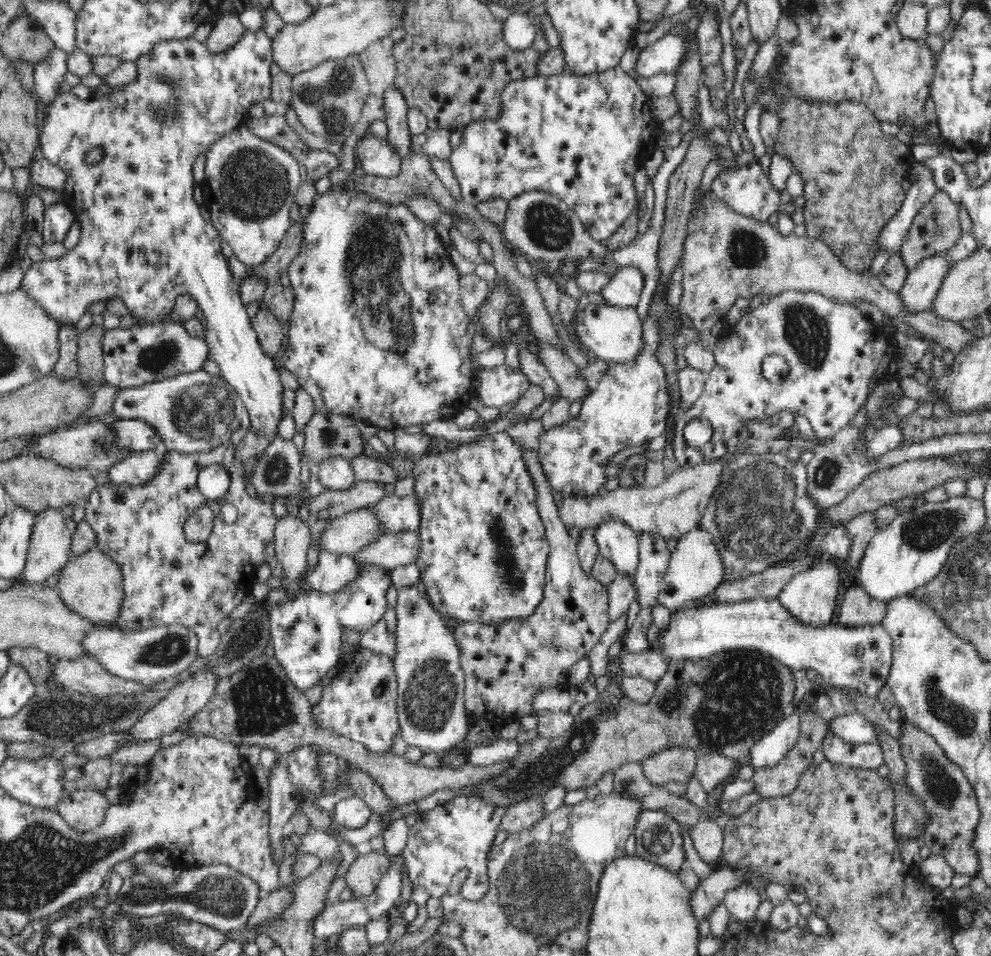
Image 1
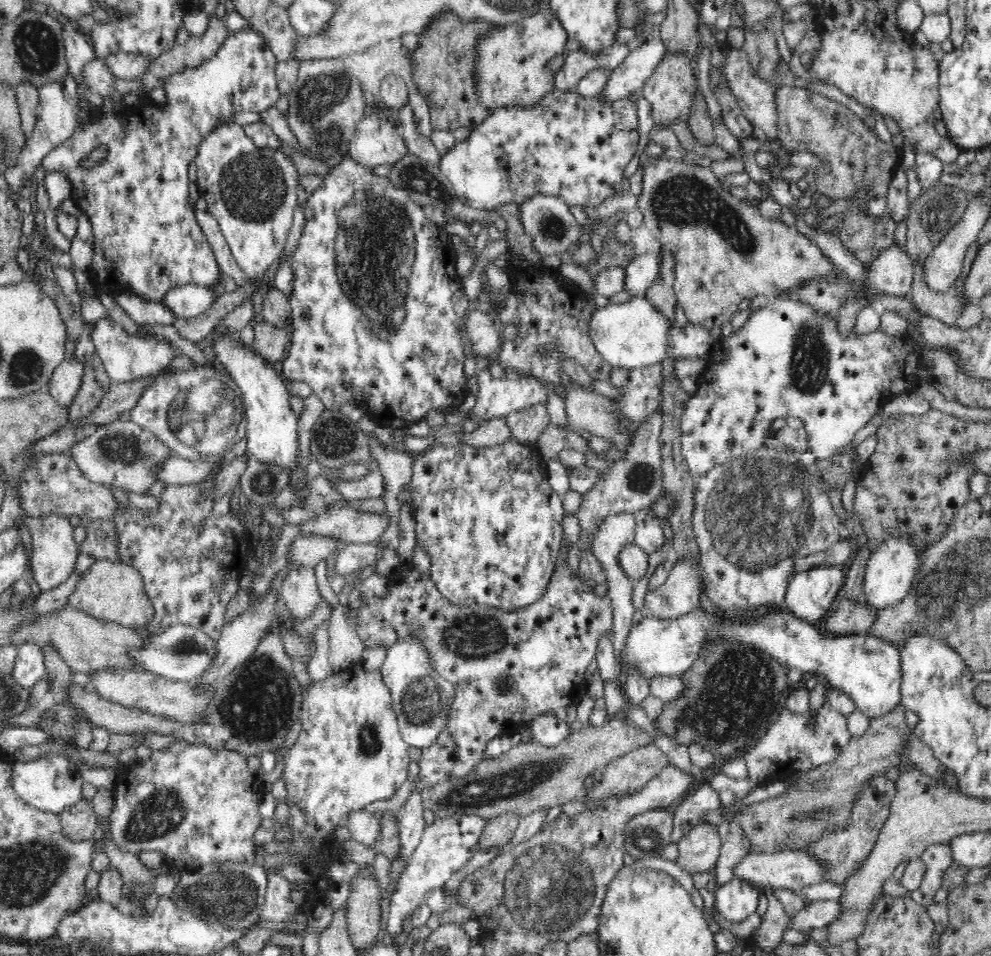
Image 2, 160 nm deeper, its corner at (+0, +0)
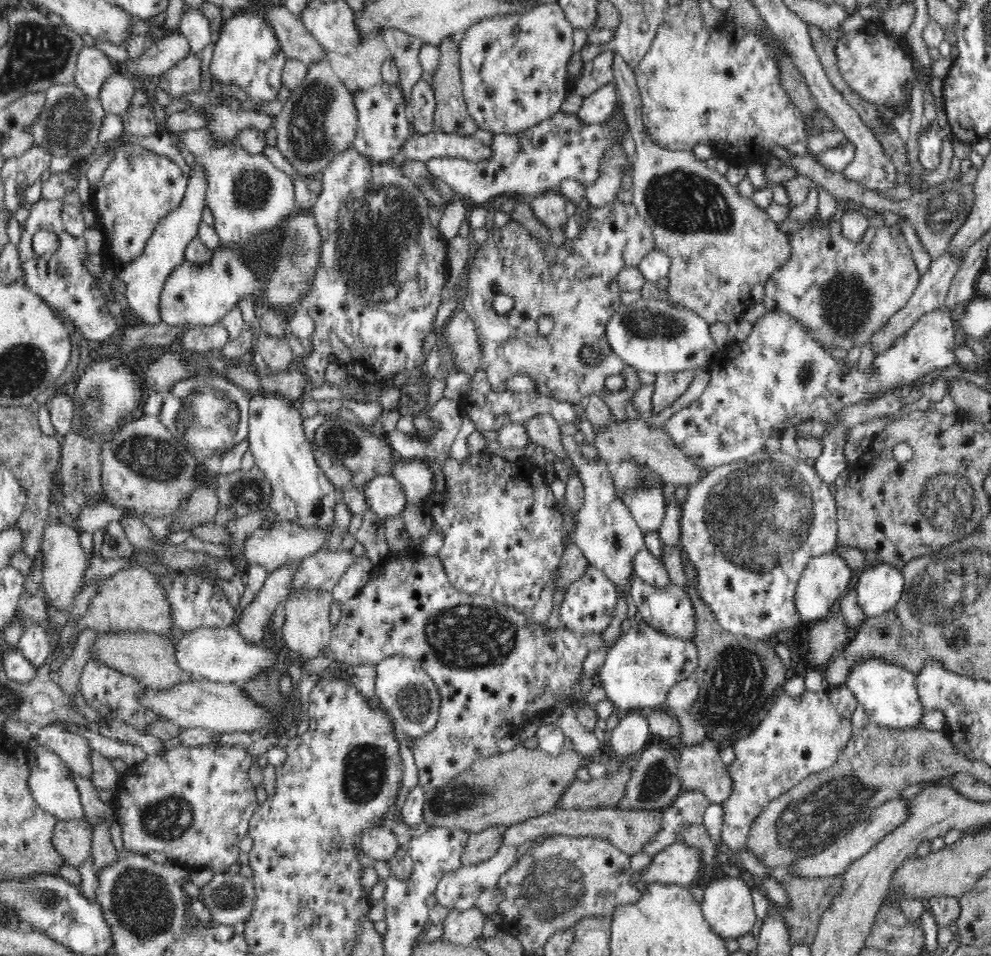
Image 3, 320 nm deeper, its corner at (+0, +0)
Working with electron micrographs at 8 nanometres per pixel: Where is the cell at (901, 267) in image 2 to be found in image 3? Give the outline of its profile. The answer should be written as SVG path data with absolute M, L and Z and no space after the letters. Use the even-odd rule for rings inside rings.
M828 221L818 227L803 228L796 232L797 236L793 236L790 240L791 243L791 256L787 258L787 261L763 284L764 285L764 297L763 305L767 311L770 310L782 310L786 314L792 315L794 318L798 318L807 330L814 334L814 337L819 342L823 343L823 346L828 347L828 350L832 348L840 348L840 350L850 350L850 348L860 348L864 346L868 340L872 338L875 331L881 330L884 324L887 324L888 319L897 313L901 308L907 305L908 300L915 291L915 288L919 285L921 275L917 269L915 260L913 259L912 251L906 242L906 237L902 234L902 231L897 227L869 227L863 234L859 242L853 242L842 234L841 222Z

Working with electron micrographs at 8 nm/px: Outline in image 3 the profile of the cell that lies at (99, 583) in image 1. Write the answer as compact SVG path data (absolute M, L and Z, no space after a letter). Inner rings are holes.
M144 566L130 567L118 570L114 576L104 579L94 598L90 600L90 606L86 614L76 622L76 630L72 632L72 638L67 648L60 656L50 663L50 674L57 676L60 666L66 662L66 658L72 654L77 635L84 629L96 631L124 631L134 630L168 636L169 627L172 626L172 607L164 597L164 590L156 584L156 575L151 574Z

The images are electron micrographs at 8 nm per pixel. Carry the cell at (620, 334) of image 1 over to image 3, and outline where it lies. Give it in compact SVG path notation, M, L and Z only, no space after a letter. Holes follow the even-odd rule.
M640 297L636 303L621 305L612 312L605 331L609 346L622 362L634 371L654 375L694 371L706 366L718 349L704 318L684 305L670 305L660 299Z

